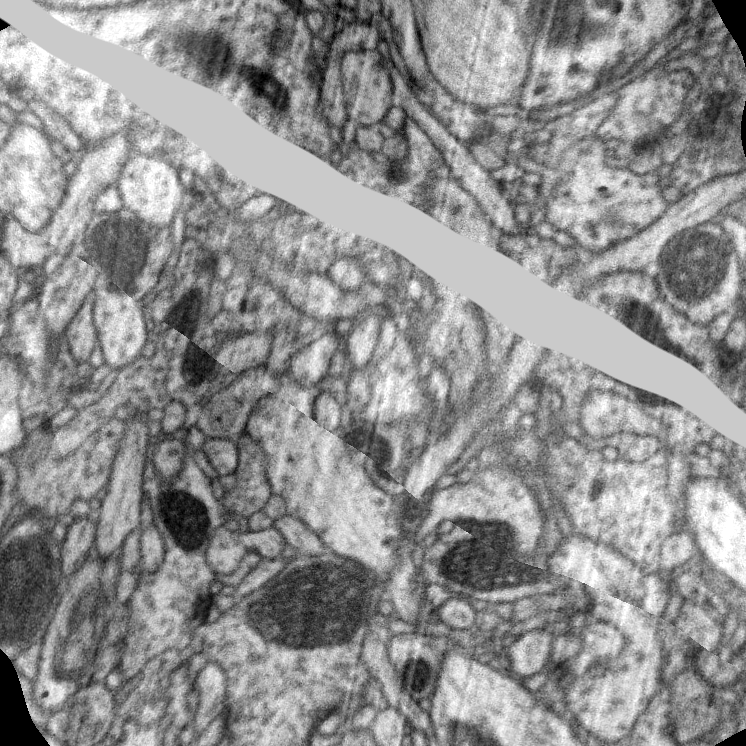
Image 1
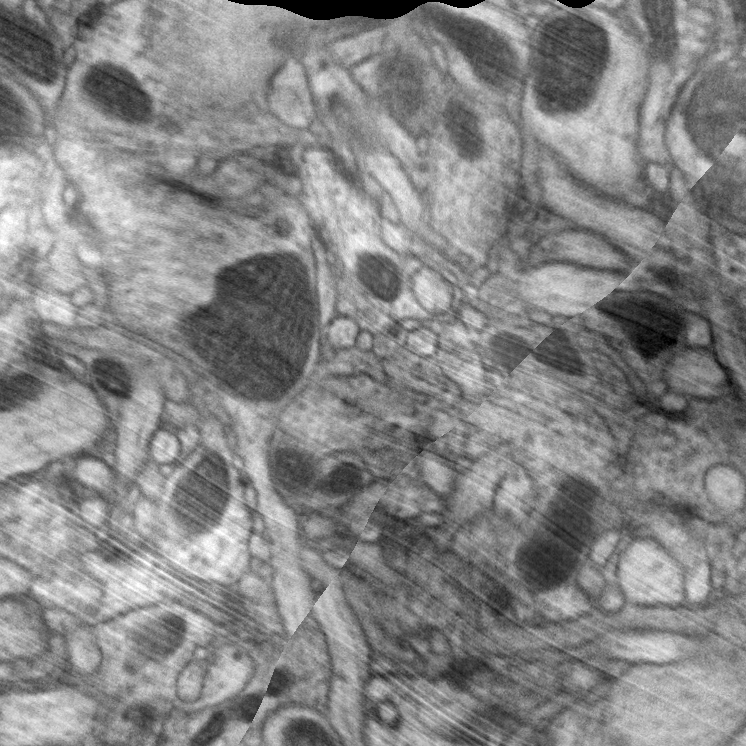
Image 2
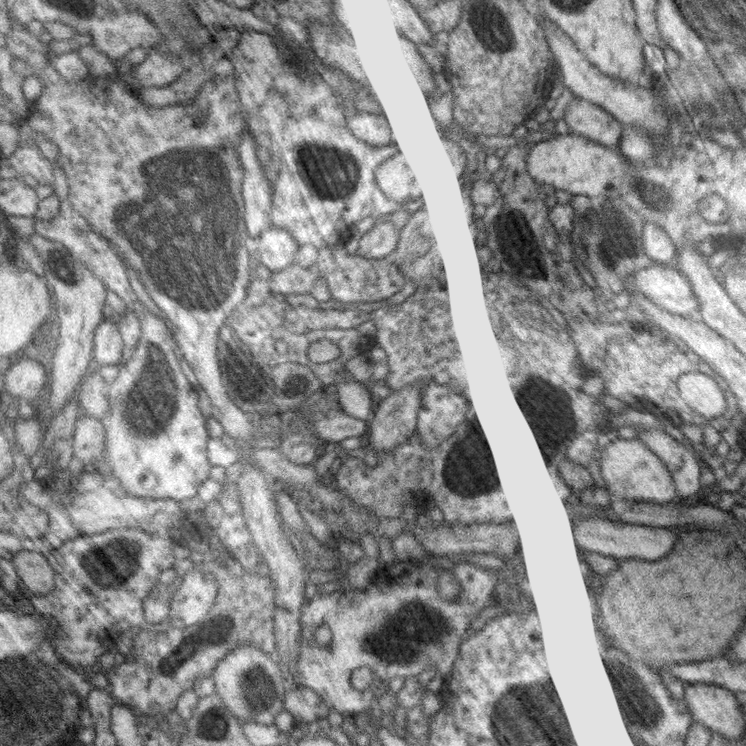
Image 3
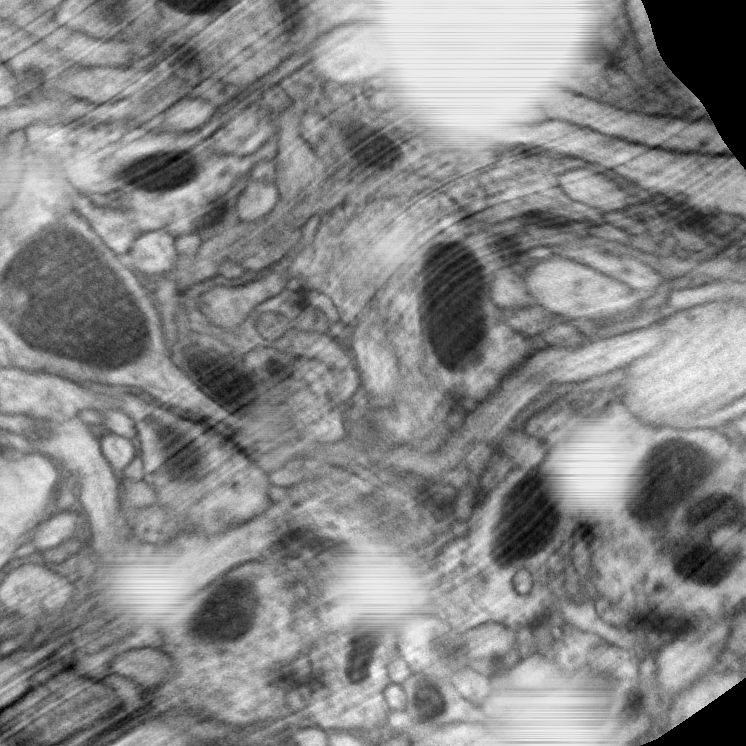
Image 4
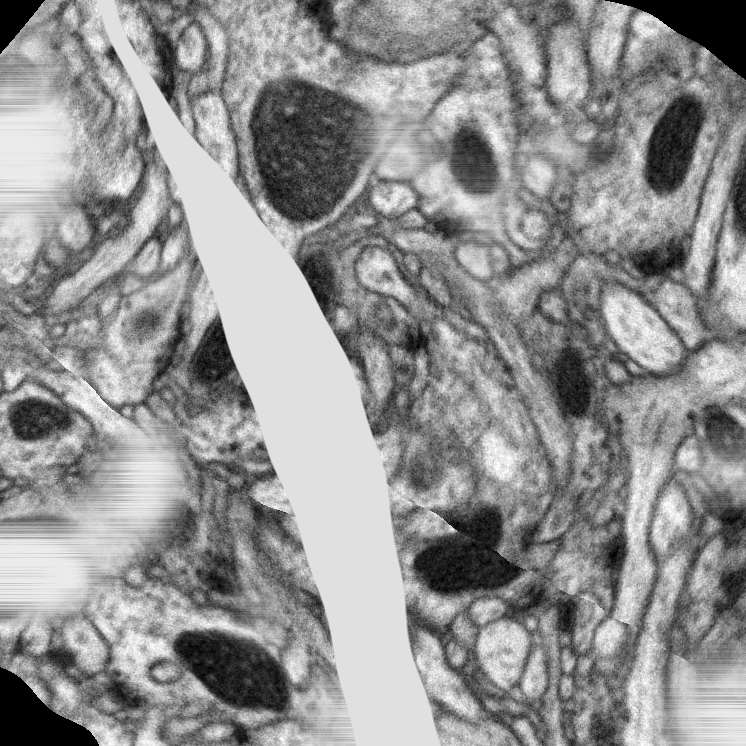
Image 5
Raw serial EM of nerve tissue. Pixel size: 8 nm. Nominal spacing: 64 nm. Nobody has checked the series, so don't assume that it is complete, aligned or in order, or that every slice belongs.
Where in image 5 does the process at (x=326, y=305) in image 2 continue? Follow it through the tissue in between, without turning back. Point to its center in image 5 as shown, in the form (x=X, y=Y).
(x=403, y=162)

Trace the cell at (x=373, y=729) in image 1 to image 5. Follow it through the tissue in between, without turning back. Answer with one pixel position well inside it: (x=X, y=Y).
(x=192, y=52)

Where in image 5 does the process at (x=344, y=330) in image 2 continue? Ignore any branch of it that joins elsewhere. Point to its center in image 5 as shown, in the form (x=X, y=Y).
(x=392, y=200)

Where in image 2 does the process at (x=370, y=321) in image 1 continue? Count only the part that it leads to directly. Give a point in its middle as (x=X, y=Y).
(x=437, y=469)

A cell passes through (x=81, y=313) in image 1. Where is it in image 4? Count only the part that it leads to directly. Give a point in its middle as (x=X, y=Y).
(x=337, y=7)

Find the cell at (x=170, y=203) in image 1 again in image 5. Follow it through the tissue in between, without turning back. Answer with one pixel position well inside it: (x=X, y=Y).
(x=673, y=522)

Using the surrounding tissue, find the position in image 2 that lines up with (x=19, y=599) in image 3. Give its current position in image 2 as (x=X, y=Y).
(x=64, y=676)

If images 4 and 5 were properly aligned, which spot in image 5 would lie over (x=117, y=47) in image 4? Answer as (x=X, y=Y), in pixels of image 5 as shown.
(x=614, y=80)

